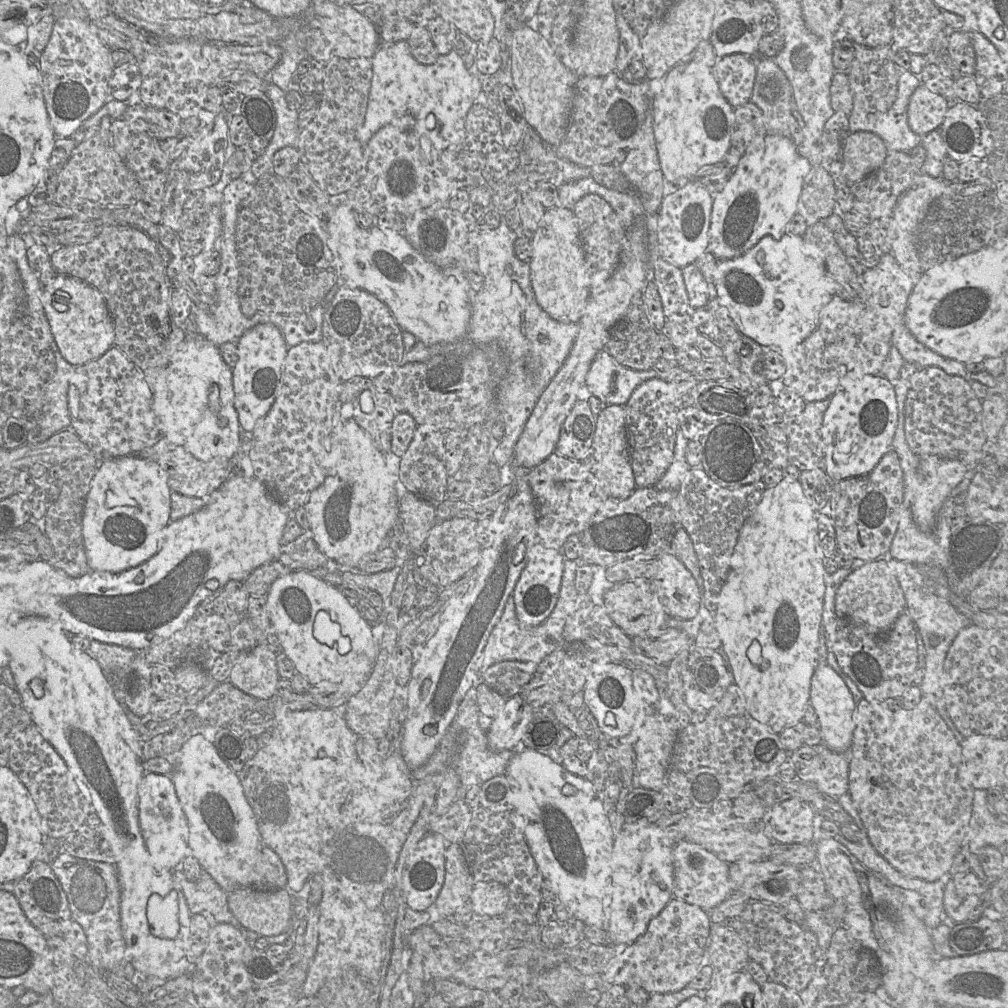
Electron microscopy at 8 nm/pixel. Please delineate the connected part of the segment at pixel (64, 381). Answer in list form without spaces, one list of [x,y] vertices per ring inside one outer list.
[[[53,339],[52,350],[56,358],[56,372],[48,389],[48,403],[39,413],[39,436],[36,443],[48,440],[54,434],[70,429],[71,417],[69,411],[70,381],[76,371],[76,366],[70,364],[60,352]]]

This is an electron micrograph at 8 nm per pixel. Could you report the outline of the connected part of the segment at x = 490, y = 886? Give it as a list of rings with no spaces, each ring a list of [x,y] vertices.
[[[497,881],[474,883],[469,902],[475,917],[501,917],[510,905],[508,889]]]

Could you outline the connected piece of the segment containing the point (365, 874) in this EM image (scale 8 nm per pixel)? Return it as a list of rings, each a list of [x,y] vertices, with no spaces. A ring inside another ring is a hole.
[[[565,559],[557,602],[546,620],[537,626],[527,627],[520,623],[511,593],[478,659],[477,681],[465,694],[457,717],[437,750],[418,768],[411,769],[399,750],[407,715],[407,685],[397,684],[395,689],[386,735],[391,744],[391,753],[383,759],[379,772],[366,769],[359,760],[355,749],[357,734],[348,727],[344,717],[334,712],[334,708],[295,711],[282,703],[268,704],[273,705],[275,730],[269,743],[258,749],[237,776],[256,817],[263,844],[274,850],[285,866],[287,885],[284,888],[290,896],[302,898],[307,903],[307,913],[301,920],[294,917],[292,907],[294,946],[290,952],[294,952],[307,964],[307,976],[300,990],[302,995],[317,995],[324,983],[344,967],[354,967],[365,980],[373,985],[377,984],[381,975],[386,936],[386,914],[382,909],[382,898],[385,891],[392,887],[403,842],[434,787],[434,775],[453,768],[459,777],[457,798],[464,800],[469,785],[481,785],[496,775],[505,774],[510,759],[519,750],[494,751],[489,748],[487,731],[493,718],[480,713],[477,706],[476,688],[481,682],[480,675],[491,665],[505,660],[533,662],[538,665],[551,652],[567,644],[563,639],[563,629],[578,593],[575,588],[576,568],[576,561]]]

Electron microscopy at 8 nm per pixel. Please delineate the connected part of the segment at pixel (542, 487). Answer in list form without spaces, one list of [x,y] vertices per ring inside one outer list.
[[[558,453],[551,454],[541,464],[528,471],[527,480],[535,501],[537,540],[545,547],[561,550],[570,535],[580,534],[589,525],[603,501],[608,498],[593,472],[585,469],[580,461],[571,460]]]

